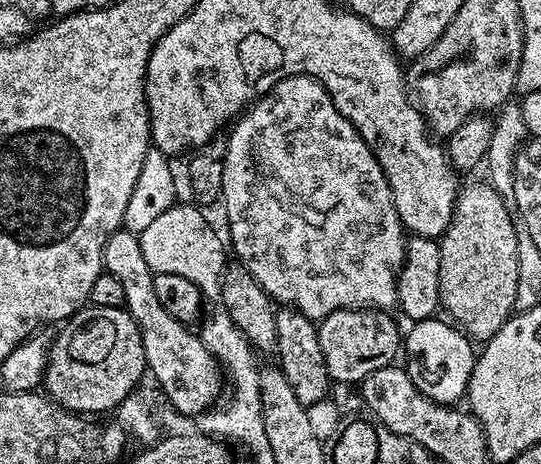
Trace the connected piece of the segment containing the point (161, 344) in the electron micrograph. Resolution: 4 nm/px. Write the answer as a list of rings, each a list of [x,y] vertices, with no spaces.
[[[124,230],[111,234],[111,238],[107,238],[107,246],[103,250],[103,262],[105,263],[104,271],[115,274],[115,278],[119,278],[119,283],[123,286],[124,309],[131,314],[131,318],[135,318],[135,322],[141,331],[145,367],[148,375],[150,377],[153,375],[157,379],[157,384],[161,387],[162,394],[169,399],[170,406],[175,411],[182,412],[183,415],[190,416],[190,418],[196,418],[201,413],[209,411],[218,403],[223,392],[221,366],[211,354],[211,350],[207,350],[207,346],[203,346],[200,335],[191,330],[190,325],[180,324],[178,320],[171,318],[171,314],[167,314],[167,310],[163,310],[163,306],[159,306],[159,298],[155,298],[155,282],[153,281],[155,273],[151,270],[151,266],[147,266],[147,261],[143,258],[140,235]]]

